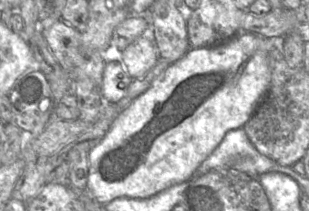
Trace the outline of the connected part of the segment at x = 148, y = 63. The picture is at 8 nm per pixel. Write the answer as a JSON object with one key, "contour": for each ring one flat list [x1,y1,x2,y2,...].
{"contour":[[145,34,135,39,122,51,122,61,132,81,144,77,158,59,153,39]]}

